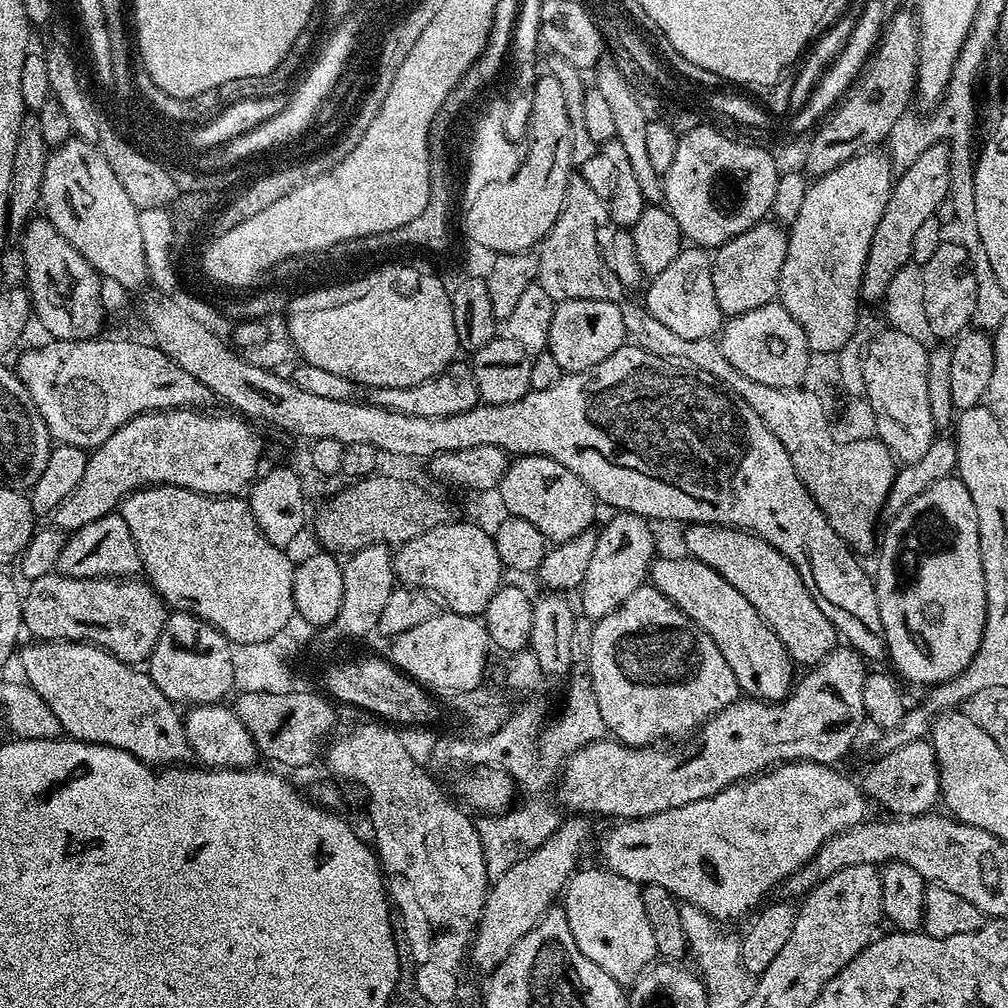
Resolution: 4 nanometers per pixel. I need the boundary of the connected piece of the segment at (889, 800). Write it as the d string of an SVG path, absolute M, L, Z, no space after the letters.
M927 739L909 742L890 750L890 754L880 756L877 764L862 779L864 795L869 801L881 804L885 813L896 818L922 816L933 811L940 800L940 771L936 765L936 755Z

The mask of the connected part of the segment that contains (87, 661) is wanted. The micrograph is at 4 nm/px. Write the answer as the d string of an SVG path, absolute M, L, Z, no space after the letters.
M71 640L28 643L32 644L25 643L18 652L20 668L24 671L23 679L34 690L38 690L38 694L42 694L42 702L54 710L54 718L58 718L61 729L71 739L114 746L118 750L126 750L126 754L134 754L134 758L142 763L153 766L180 766L187 761L184 759L189 759L190 749L186 742L181 709L168 700L158 686L154 686L147 671L122 662L96 644Z

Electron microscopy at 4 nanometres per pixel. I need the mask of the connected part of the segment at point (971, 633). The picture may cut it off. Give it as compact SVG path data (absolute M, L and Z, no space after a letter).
M953 474L934 482L934 486L922 490L922 494L918 494L918 498L914 498L891 519L888 529L885 532L883 529L882 539L878 544L880 561L876 564L876 572L874 571L874 583L878 594L878 614L882 614L882 630L888 647L886 656L889 661L892 659L893 666L891 665L891 667L894 669L895 675L905 681L908 679L912 684L924 684L923 686L943 684L946 680L953 680L955 676L960 676L966 670L966 666L970 666L974 654L978 654L978 646L982 642L982 634L986 626L986 582L980 553L978 510L974 510L974 498L970 498L970 490L966 490L960 477Z

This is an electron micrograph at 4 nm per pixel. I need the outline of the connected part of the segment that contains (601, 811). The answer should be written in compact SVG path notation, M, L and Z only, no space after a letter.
M838 646L832 650L830 655L822 659L816 665L813 665L809 672L801 681L795 683L792 691L779 702L769 702L763 700L753 700L751 697L741 697L730 706L724 707L721 712L714 714L708 721L698 729L695 733L694 741L696 744L685 743L683 746L633 746L631 744L621 744L615 738L607 738L604 740L592 741L588 745L583 745L578 751L570 754L562 771L559 773L560 789L557 790L556 796L561 809L569 808L569 813L583 814L585 817L592 816L617 816L617 821L641 820L644 816L653 816L662 810L670 810L678 806L686 806L690 802L698 802L702 798L710 798L714 794L718 794L722 790L726 790L730 785L739 780L748 779L754 775L767 771L771 767L775 767L782 763L792 763L795 760L814 761L816 764L836 764L840 758L844 757L846 752L851 748L856 740L856 736L860 730L860 726L865 723L866 717L864 707L862 706L862 688L865 685L865 678L868 673L868 666L864 658L856 649L847 646Z

